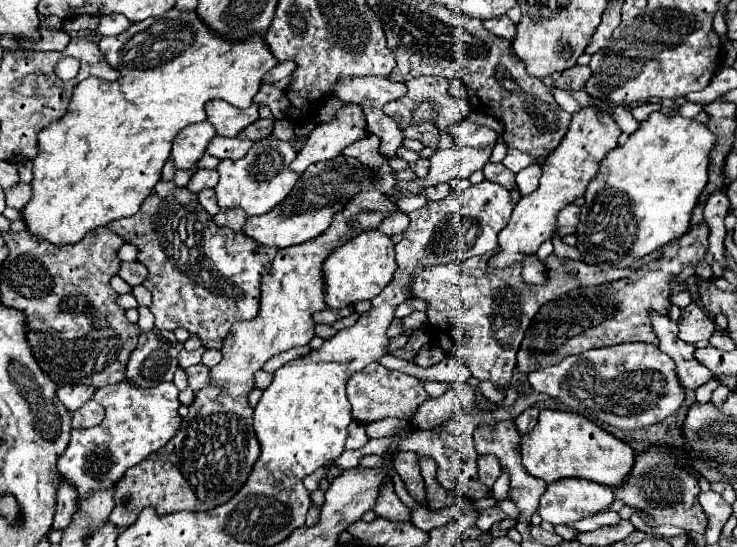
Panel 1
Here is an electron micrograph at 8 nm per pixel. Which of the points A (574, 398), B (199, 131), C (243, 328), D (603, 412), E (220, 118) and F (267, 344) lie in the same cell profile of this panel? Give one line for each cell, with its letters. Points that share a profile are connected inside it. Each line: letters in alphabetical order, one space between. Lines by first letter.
A D
B
C F
E

